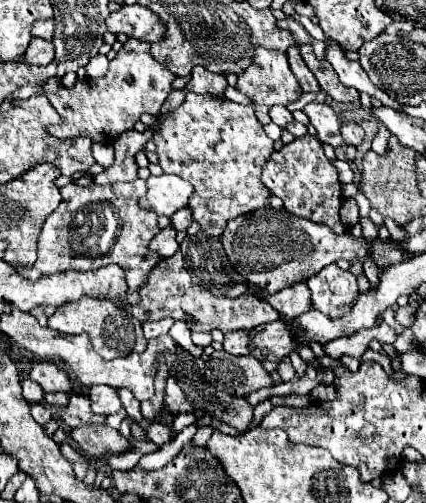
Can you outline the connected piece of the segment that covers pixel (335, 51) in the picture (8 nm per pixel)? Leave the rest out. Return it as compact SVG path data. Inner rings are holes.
M328 40L326 44L328 44L328 46L326 46L326 60L332 64L332 68L336 70L336 74L340 76L340 82L342 82L344 86L356 88L358 92L366 92L368 96L378 98L384 106L390 106L390 108L398 110L400 104L398 104L396 100L392 100L384 90L378 90L378 88L370 82L370 78L368 78L368 74L364 72L364 68L362 68L358 62L352 62L352 60L346 58L344 48L342 48L338 42Z

